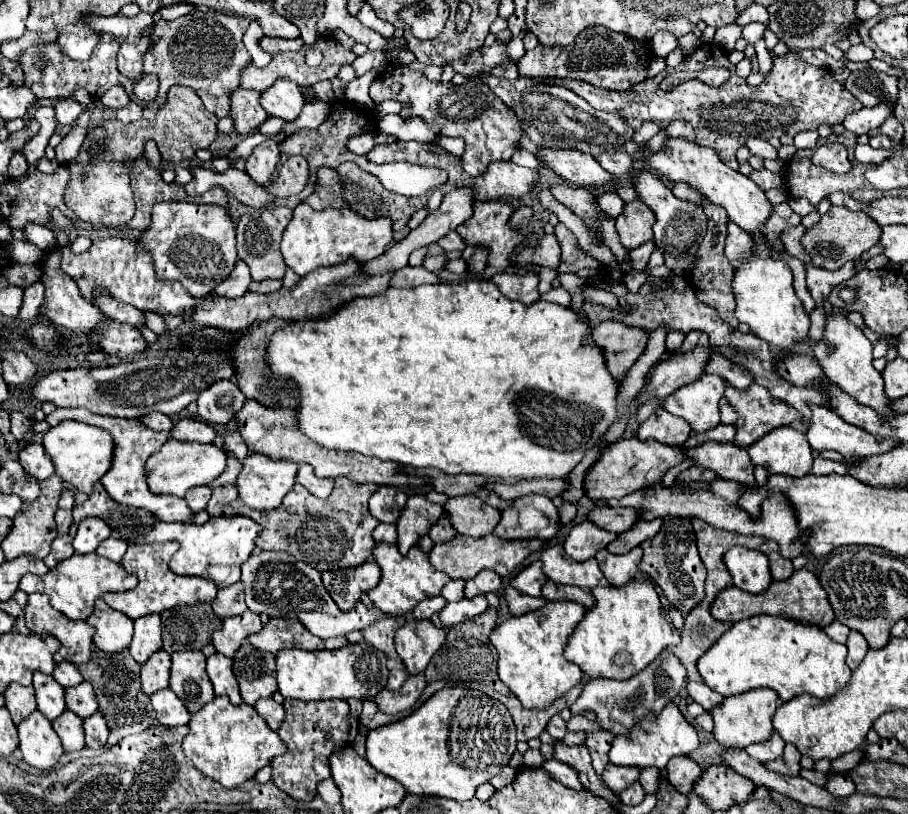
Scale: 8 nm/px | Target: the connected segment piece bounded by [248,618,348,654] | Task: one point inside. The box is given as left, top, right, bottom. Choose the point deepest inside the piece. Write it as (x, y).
(277, 634)

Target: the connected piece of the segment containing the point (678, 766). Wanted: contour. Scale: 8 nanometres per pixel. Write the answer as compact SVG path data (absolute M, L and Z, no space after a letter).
M678 756L668 762L668 780L680 794L690 794L694 782L702 776L702 768L688 756Z

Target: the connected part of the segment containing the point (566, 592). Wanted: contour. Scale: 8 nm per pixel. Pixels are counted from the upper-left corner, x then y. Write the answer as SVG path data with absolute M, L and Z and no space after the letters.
M546 582L546 586L542 588L542 596L548 602L556 602L556 600L572 600L582 604L584 608L592 608L596 604L594 596L582 588L576 586L564 586L564 584L554 584L554 582Z

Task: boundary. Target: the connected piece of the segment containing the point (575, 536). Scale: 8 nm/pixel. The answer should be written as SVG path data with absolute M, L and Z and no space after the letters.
M584 520L572 526L572 530L568 532L564 540L564 550L572 560L584 562L594 558L596 552L606 548L606 544L610 544L614 538L616 538L614 532L604 532L590 520Z

